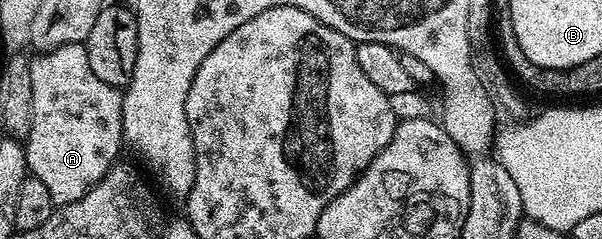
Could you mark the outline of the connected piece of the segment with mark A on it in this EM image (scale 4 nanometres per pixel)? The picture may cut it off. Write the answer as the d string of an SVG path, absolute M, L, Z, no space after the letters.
M84 43L62 45L53 51L37 54L30 62L30 90L34 92L34 121L24 143L24 156L31 178L42 181L50 192L53 204L64 207L78 201L121 158L124 143L122 129L121 88L106 85L90 69Z

